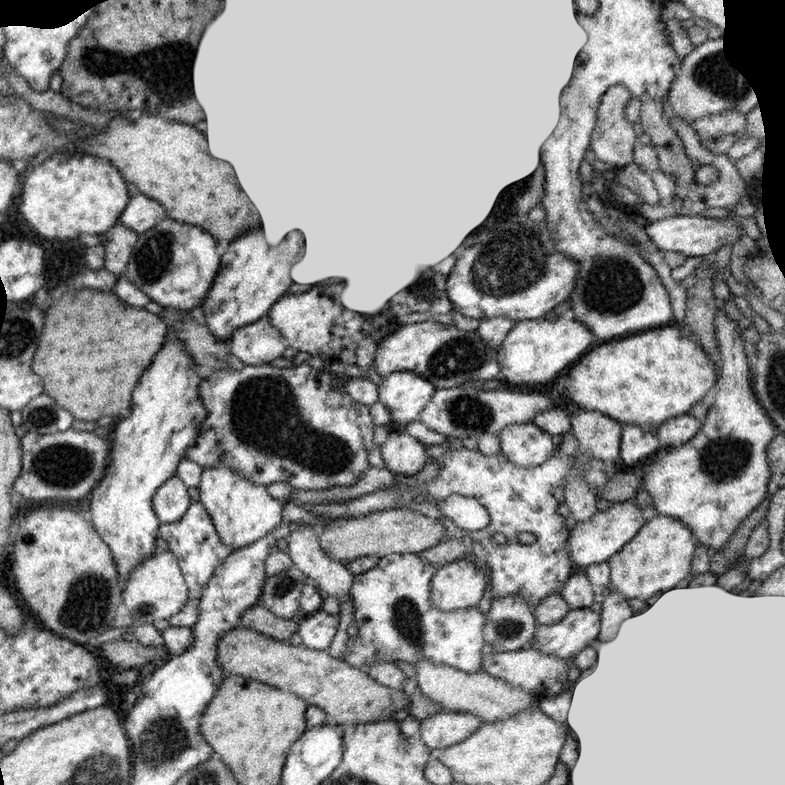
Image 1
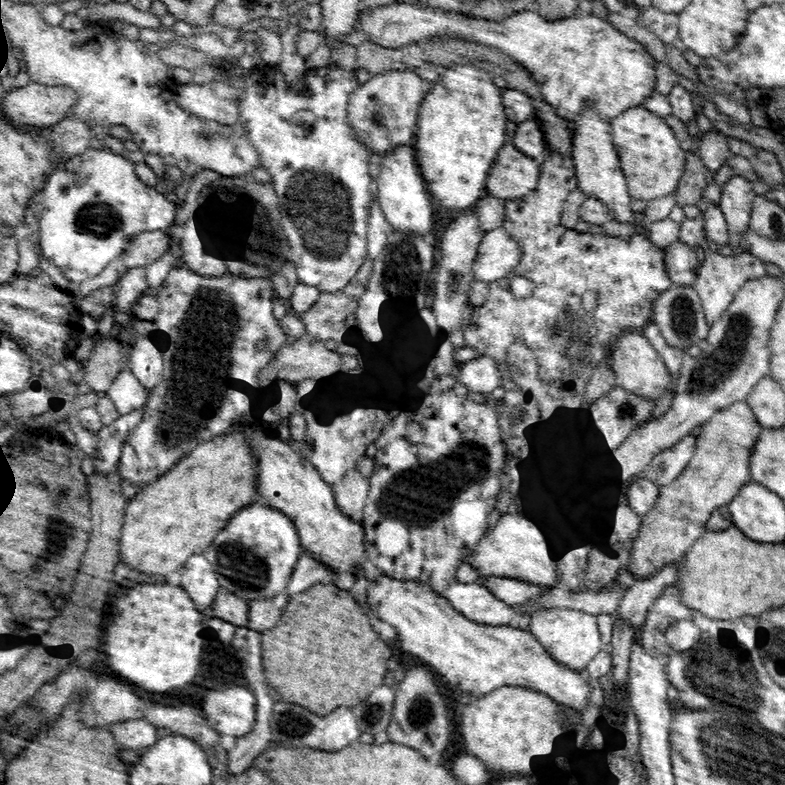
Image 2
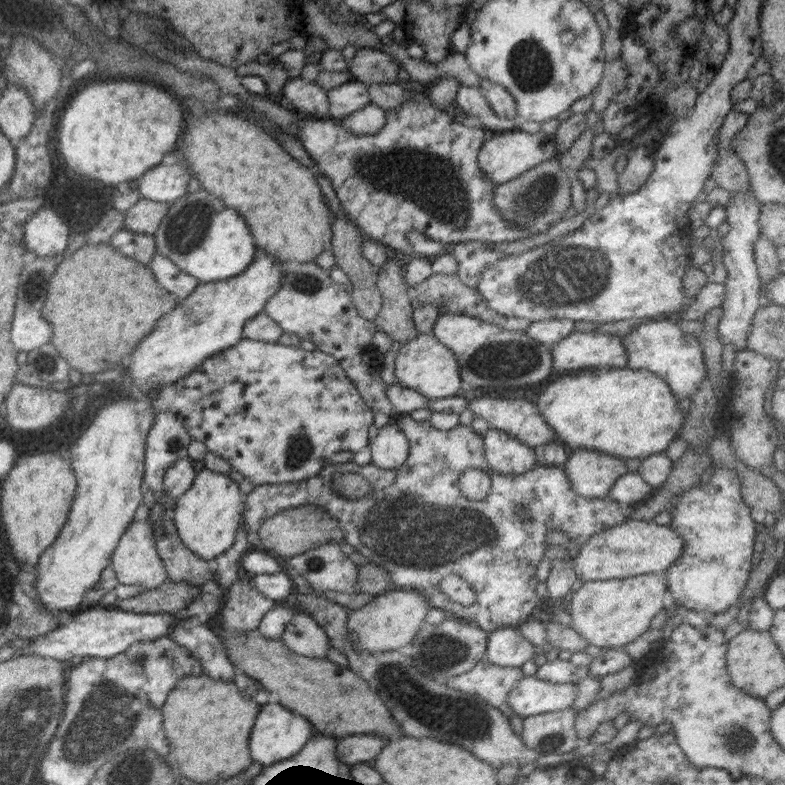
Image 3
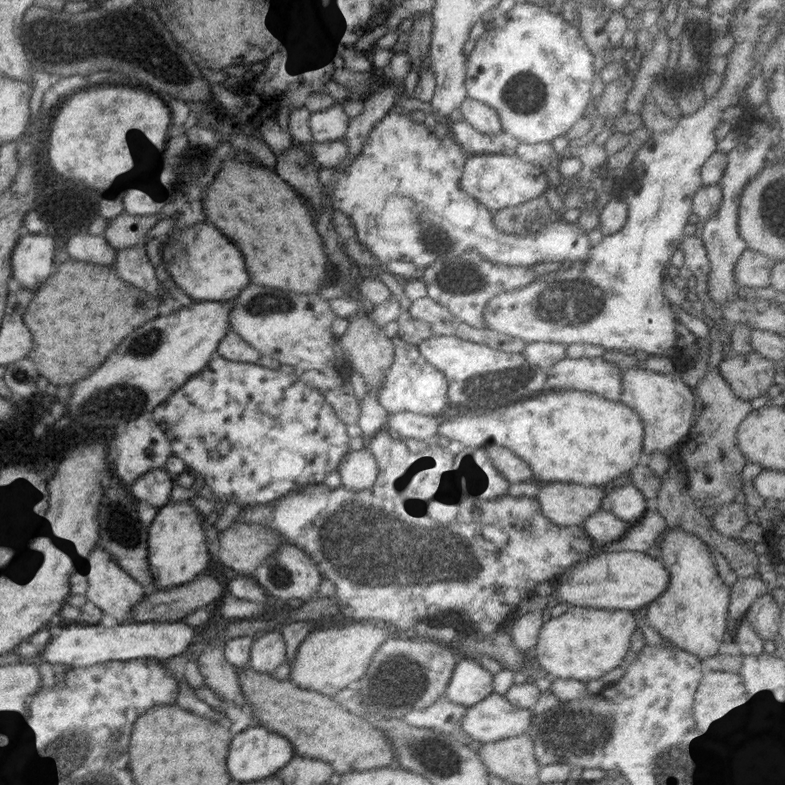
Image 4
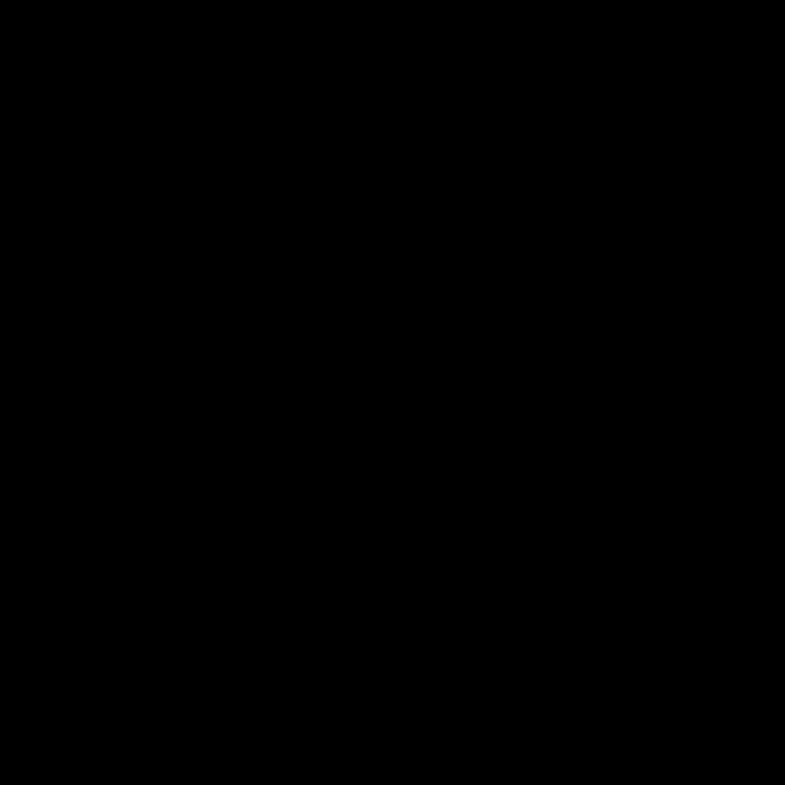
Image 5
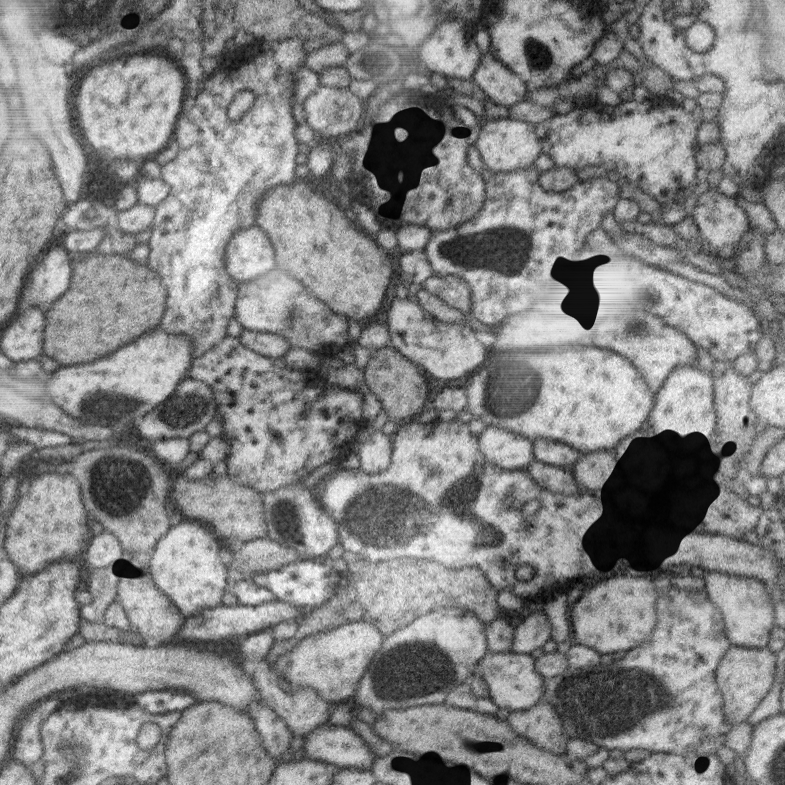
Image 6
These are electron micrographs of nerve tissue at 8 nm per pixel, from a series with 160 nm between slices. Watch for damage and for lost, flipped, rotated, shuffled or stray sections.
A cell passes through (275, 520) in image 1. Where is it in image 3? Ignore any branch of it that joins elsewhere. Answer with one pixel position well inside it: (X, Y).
(206, 517)

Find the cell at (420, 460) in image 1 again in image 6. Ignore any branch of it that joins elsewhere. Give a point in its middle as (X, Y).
(374, 457)

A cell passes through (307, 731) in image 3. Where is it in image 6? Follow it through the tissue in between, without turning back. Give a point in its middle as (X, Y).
(338, 745)

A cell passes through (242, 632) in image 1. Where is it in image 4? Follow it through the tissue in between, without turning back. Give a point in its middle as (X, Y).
(319, 727)

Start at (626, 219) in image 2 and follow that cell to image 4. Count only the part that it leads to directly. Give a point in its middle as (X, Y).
(613, 580)

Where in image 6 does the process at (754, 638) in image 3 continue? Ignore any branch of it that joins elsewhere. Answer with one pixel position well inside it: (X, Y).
(745, 675)

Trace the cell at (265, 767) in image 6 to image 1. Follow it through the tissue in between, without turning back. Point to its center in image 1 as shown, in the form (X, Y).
(252, 726)

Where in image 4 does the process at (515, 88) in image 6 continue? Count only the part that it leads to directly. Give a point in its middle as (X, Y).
(483, 118)

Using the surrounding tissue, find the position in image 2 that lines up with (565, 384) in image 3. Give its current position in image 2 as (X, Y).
(424, 196)

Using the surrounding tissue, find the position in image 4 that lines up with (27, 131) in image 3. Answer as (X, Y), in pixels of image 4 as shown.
(14, 141)

